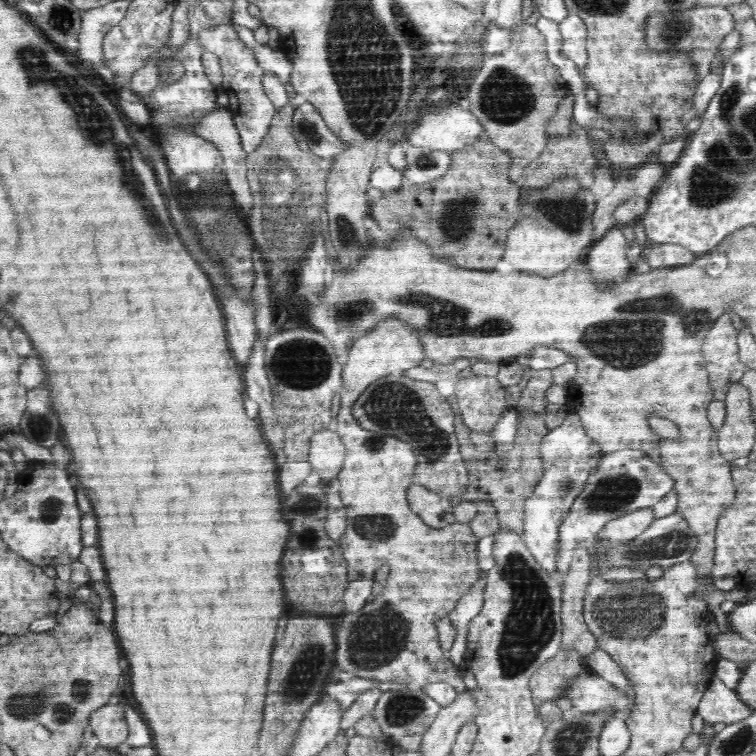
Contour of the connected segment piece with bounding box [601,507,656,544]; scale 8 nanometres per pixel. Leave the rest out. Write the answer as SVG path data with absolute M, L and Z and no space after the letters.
M652 507L638 509L611 520L602 528L601 534L612 544L627 543L642 534L654 519Z

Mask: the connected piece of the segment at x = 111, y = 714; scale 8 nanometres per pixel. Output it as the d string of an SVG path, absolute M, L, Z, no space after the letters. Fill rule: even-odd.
M104 706L91 716L92 732L98 737L99 747L117 750L129 735L125 713L118 706ZM110 708L110 710L108 710Z

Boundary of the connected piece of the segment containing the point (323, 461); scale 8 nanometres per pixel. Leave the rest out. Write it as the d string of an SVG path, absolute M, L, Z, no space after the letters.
M333 428L316 431L309 442L308 462L324 482L340 472L345 459L345 446Z

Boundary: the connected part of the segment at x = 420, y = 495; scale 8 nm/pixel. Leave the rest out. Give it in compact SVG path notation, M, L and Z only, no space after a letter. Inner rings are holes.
M414 482L408 487L408 502L412 512L420 517L428 526L432 528L446 528L448 523L444 519L442 509L442 497L438 493L430 491L418 482Z

